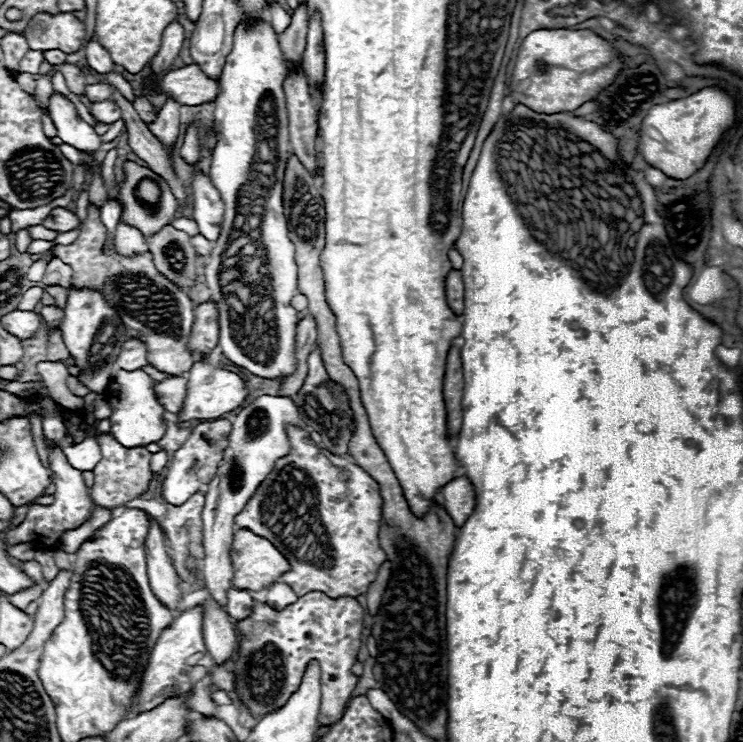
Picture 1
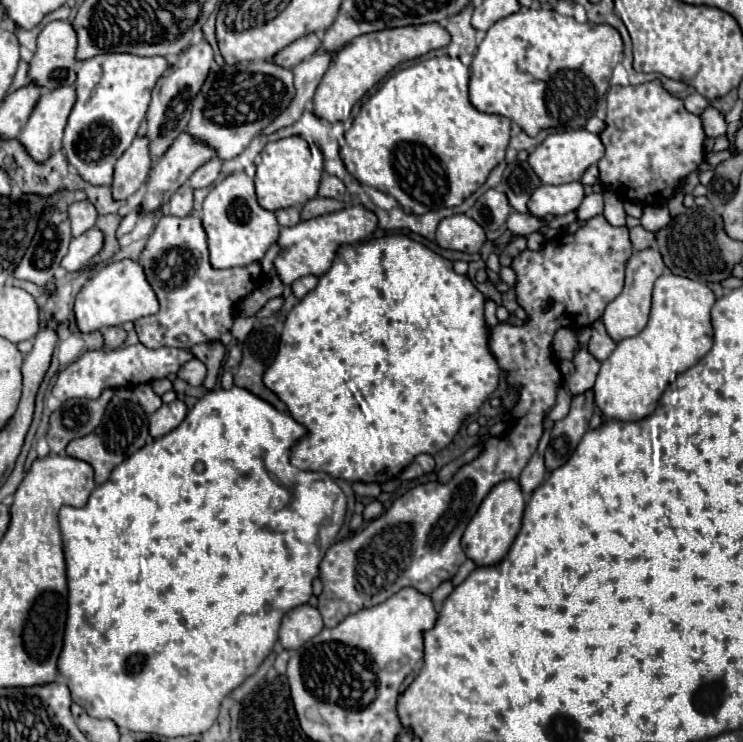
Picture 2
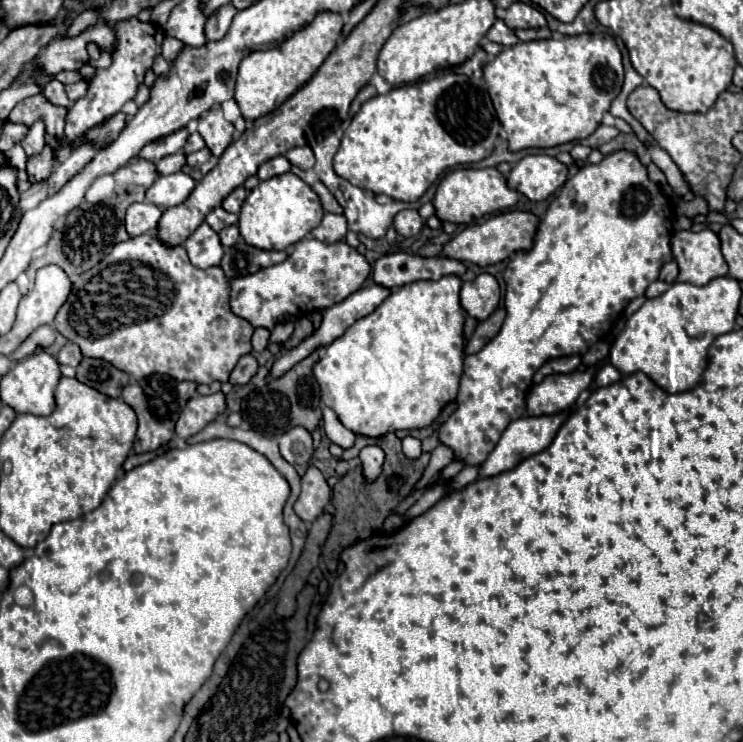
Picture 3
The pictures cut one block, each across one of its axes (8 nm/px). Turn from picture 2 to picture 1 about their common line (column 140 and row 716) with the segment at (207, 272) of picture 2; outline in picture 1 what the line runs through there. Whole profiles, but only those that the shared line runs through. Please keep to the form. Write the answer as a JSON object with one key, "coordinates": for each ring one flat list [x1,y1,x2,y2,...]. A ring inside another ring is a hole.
{"coordinates":[[310,592,300,596,294,604,286,606,284,610,274,610,264,602,254,600,252,614,244,620,236,620,236,626,242,634,238,642,238,652,234,660,234,688,236,694,240,696,242,704,250,710,252,716,264,718,266,714,282,708,288,698,300,688,302,676,312,660,320,664,320,684,322,684,322,704,320,704,320,714,318,714,318,724,320,726,332,726,334,722,340,722,344,712,346,712,346,702,350,700,358,676,352,674,352,664,360,648,360,636,362,636,362,616,364,610,358,604,356,598,344,596,344,598,330,598,322,592]]}

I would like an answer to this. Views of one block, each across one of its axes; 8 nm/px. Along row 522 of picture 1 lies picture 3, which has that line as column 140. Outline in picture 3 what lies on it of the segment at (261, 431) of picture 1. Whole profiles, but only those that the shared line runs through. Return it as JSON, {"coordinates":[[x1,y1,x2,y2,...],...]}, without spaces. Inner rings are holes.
{"coordinates":[[150,202,132,204,126,212,126,230,130,236,140,236,144,232,150,232,156,228,160,216,162,210]]}

